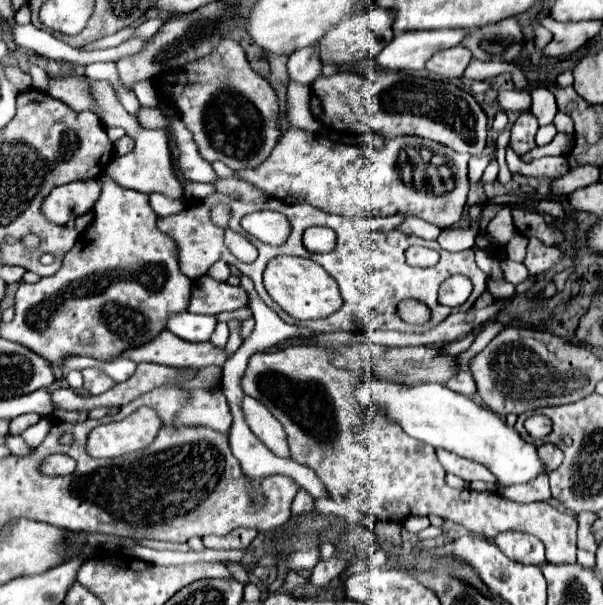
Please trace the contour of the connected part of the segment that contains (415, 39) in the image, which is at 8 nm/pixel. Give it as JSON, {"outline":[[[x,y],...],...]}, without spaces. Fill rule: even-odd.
{"outline":[[[398,31],[374,61],[386,71],[420,71],[436,51],[458,45],[472,31]]]}

